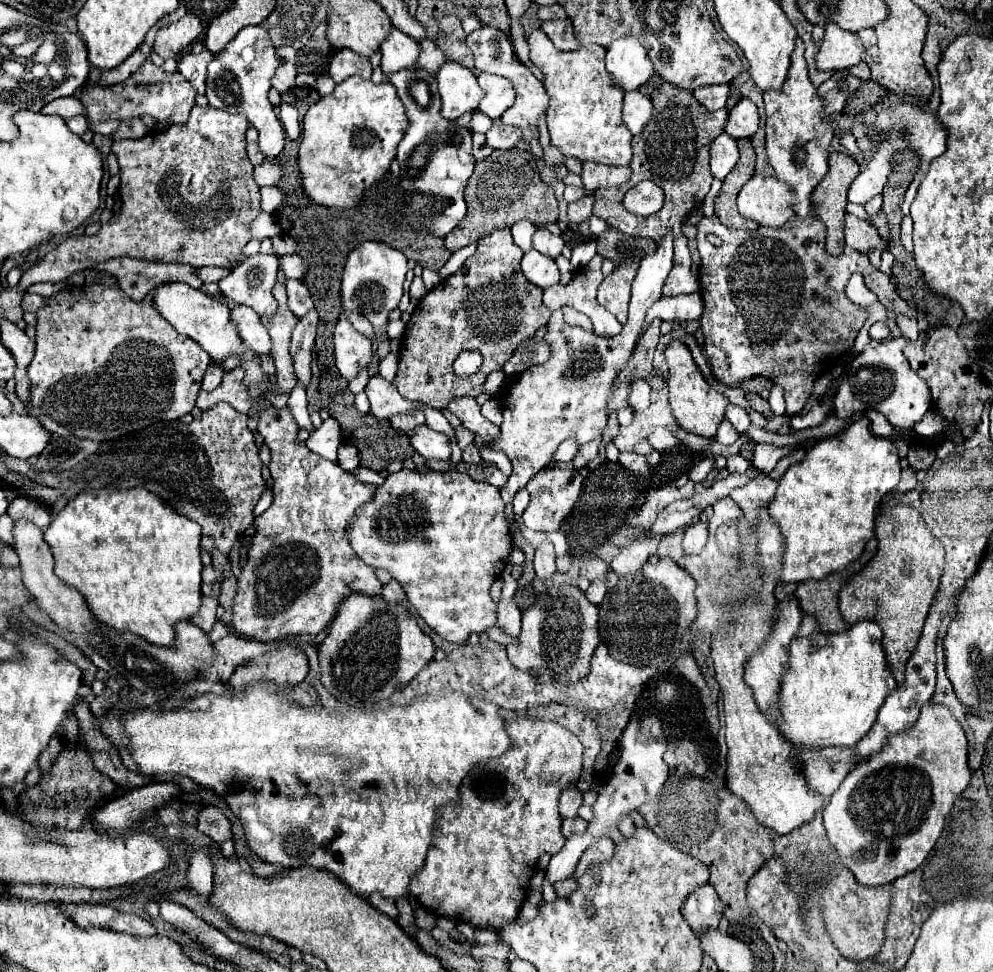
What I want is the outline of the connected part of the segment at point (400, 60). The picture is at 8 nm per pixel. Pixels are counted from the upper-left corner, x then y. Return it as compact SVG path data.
M391 28L389 36L381 44L381 68L385 74L393 74L403 68L413 68L419 56L419 42L409 38L397 28Z

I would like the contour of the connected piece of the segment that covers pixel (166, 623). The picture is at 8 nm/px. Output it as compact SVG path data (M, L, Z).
M101 488L77 494L45 530L45 542L55 556L55 574L77 588L95 618L117 630L129 630L151 644L171 646L173 624L189 620L201 606L201 526L173 510L145 488Z

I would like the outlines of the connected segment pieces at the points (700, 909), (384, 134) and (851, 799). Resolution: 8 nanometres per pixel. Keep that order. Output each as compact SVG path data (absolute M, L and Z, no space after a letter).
M703 884L691 892L683 904L683 916L697 936L701 936L705 930L717 928L723 916L723 904L715 888L711 884Z
M361 76L339 82L333 94L315 102L303 118L299 170L305 192L317 204L335 210L353 208L361 200L363 190L389 170L405 128L405 108L391 82L373 84Z
M927 702L921 708L919 720L909 730L891 734L883 748L877 754L861 760L833 792L827 808L823 810L827 836L859 884L891 884L923 864L937 838L941 836L945 816L961 792L969 786L969 780L971 772L967 766L967 738L963 728L947 706Z

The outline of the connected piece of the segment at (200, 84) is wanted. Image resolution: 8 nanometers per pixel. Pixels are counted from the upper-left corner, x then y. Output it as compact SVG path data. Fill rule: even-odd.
M203 50L201 54L185 54L179 60L179 72L197 88L199 94L205 94L205 78L207 78L207 64L215 56L209 50Z

